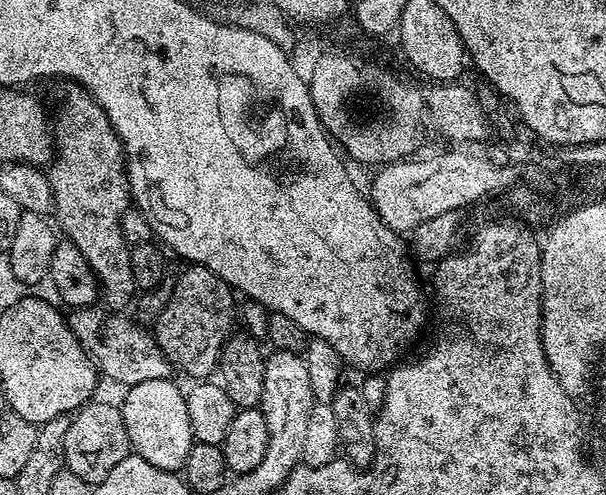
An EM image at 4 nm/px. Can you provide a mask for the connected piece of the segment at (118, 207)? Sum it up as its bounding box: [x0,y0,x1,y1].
[47,81,138,309]

